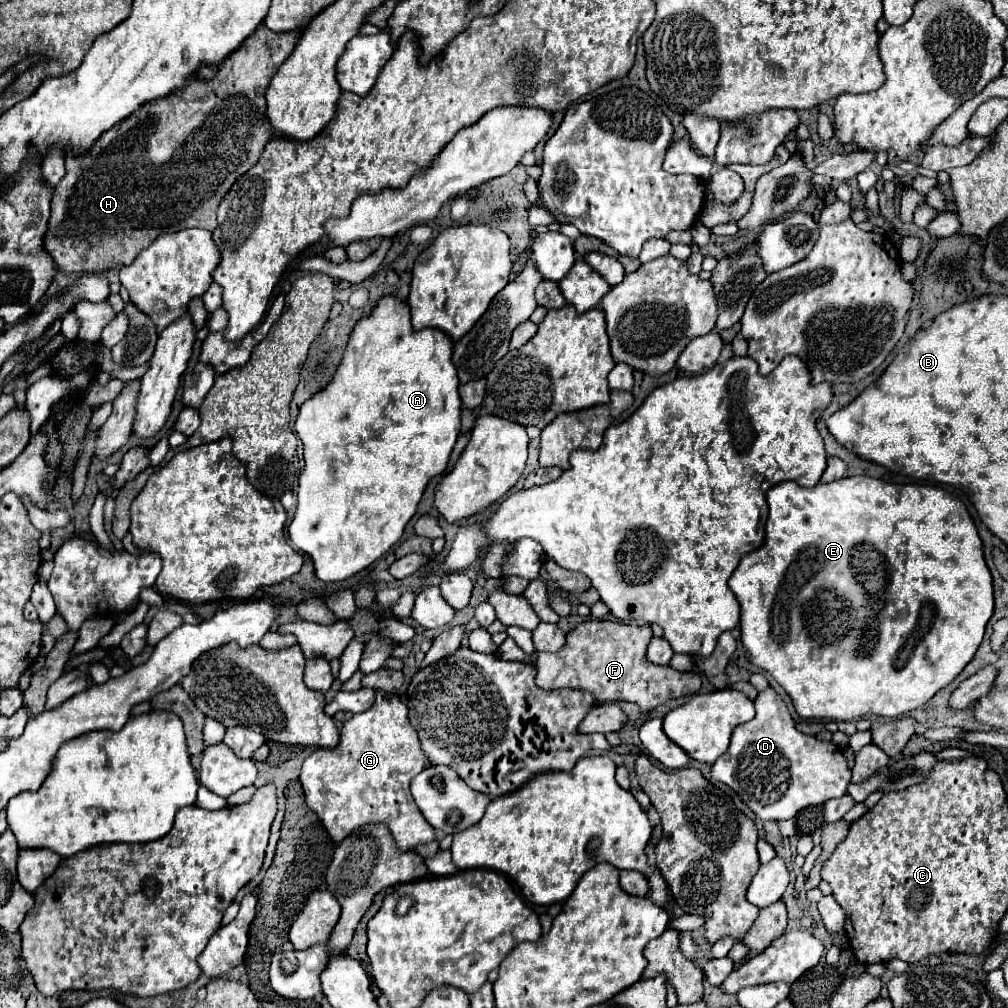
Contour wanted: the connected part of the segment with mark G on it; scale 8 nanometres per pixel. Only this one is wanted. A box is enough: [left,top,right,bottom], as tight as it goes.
[300,691,434,851]

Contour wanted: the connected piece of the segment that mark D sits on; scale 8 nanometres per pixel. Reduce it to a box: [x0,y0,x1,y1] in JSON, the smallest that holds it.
[712,687,850,821]

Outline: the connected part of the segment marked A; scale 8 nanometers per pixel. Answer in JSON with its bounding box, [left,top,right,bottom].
[288,297,462,583]

